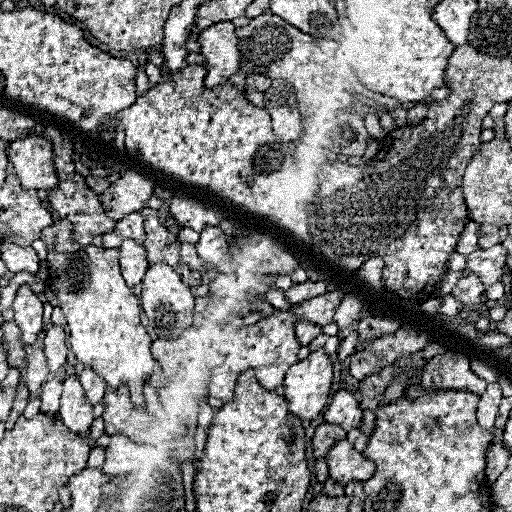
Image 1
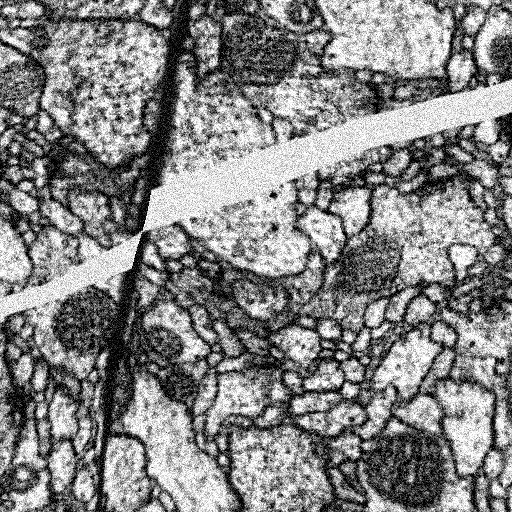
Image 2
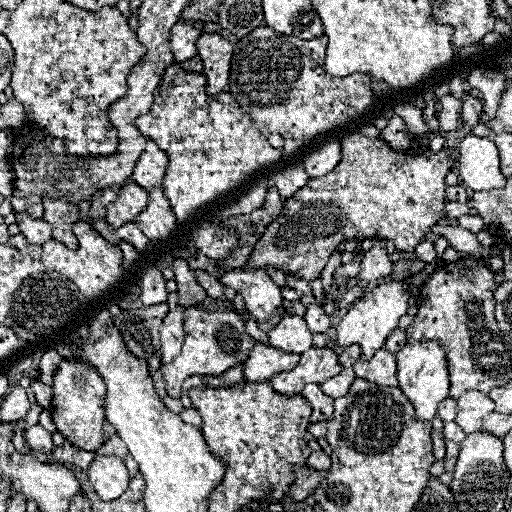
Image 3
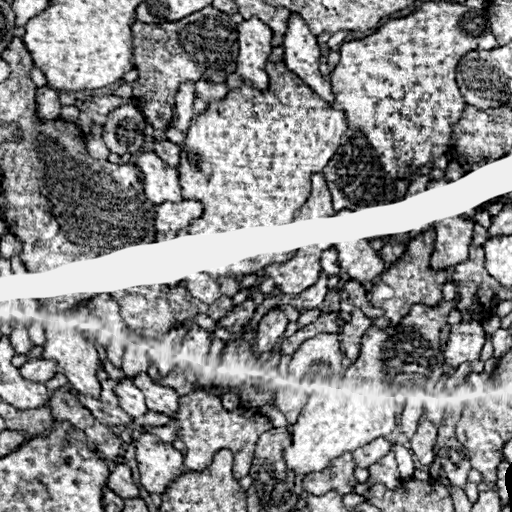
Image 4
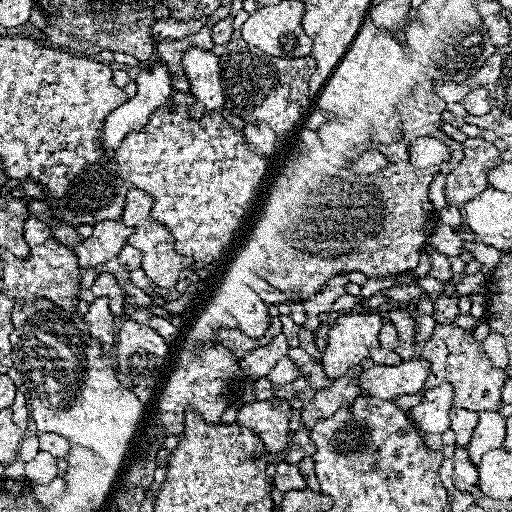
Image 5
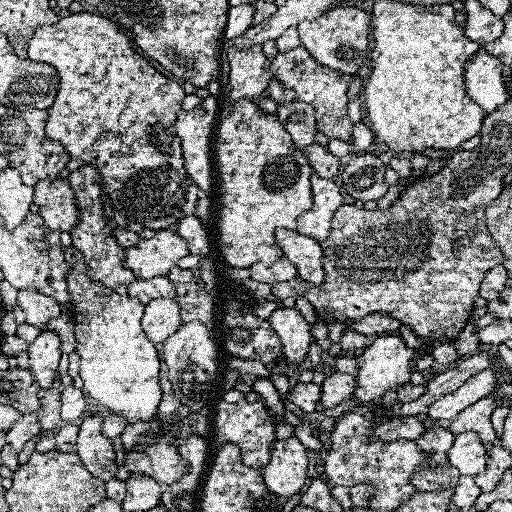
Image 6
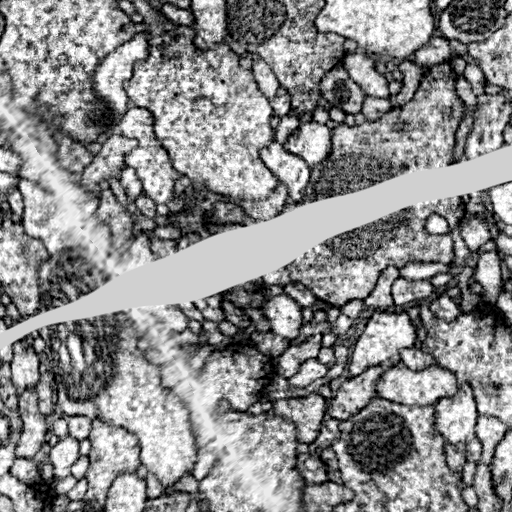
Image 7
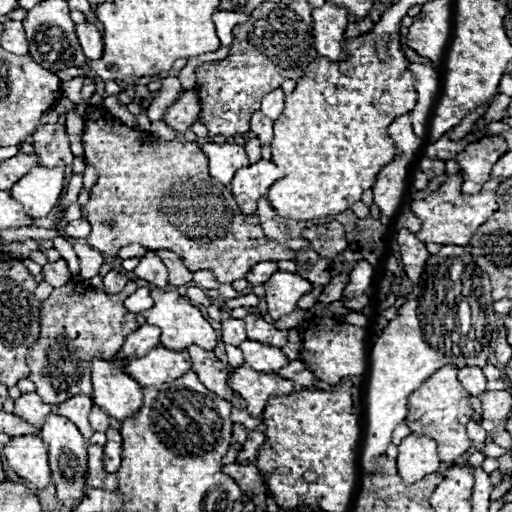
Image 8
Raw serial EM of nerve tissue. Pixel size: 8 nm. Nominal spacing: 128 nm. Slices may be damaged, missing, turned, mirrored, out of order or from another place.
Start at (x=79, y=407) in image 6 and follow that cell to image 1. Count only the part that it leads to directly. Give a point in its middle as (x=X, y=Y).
(x=56, y=347)

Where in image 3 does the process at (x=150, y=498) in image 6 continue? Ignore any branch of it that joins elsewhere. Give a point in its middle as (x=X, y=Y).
(x=108, y=474)

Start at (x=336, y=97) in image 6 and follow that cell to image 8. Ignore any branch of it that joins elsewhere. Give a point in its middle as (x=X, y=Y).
(x=275, y=44)

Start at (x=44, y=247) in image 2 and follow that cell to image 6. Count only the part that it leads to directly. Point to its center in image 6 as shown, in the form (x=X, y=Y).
(x=39, y=309)

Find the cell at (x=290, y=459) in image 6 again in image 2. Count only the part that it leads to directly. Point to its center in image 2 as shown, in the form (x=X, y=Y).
(x=349, y=415)

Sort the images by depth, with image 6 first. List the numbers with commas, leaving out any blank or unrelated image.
6, 1, 4, 5, 7, 8, 2, 3

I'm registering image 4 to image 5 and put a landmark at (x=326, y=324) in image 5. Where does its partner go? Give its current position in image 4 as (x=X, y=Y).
(x=99, y=347)

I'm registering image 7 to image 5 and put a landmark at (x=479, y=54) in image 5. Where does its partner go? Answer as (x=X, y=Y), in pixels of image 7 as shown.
(x=500, y=7)

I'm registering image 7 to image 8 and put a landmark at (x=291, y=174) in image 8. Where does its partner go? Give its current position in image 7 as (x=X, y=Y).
(x=251, y=158)

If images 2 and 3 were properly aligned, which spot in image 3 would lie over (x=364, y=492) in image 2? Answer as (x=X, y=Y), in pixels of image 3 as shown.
(x=335, y=453)

